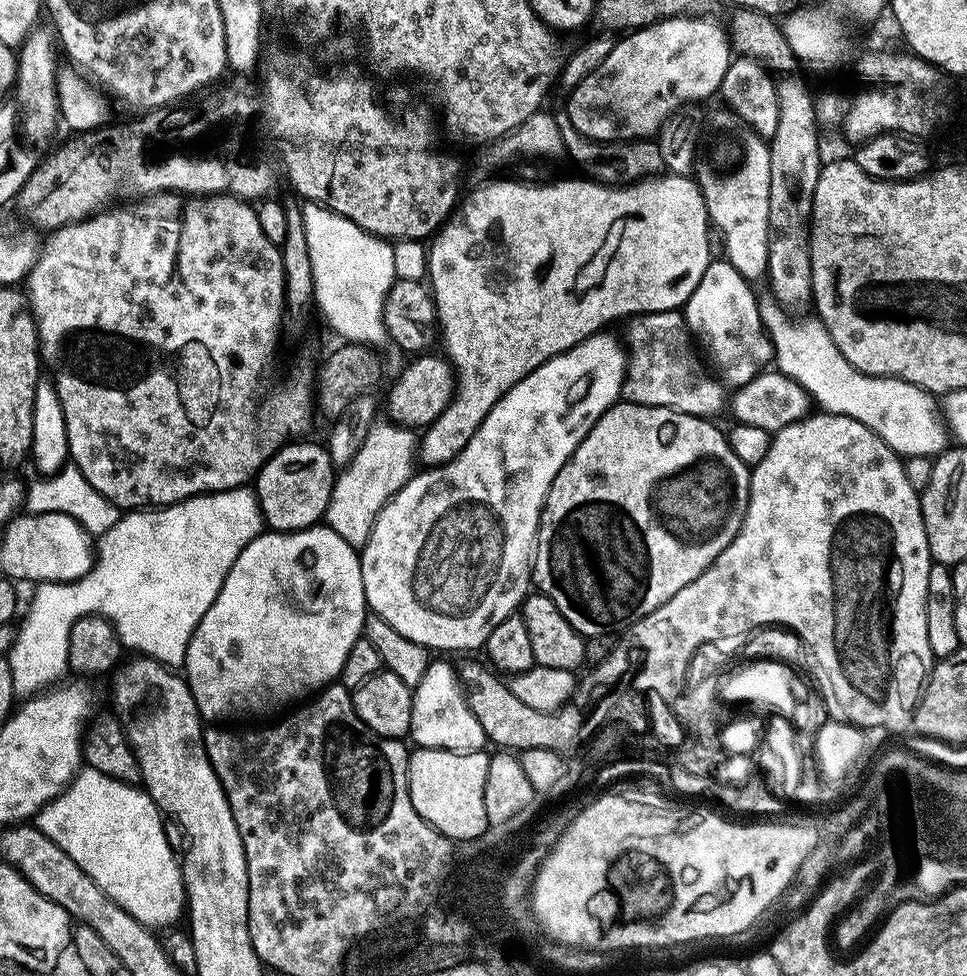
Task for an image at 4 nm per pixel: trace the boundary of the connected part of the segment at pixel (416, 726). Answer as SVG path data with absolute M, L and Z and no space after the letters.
M433 659L429 663L422 682L412 693L410 740L422 748L441 748L447 752L478 752L485 747L484 731L468 705L457 669L444 660Z

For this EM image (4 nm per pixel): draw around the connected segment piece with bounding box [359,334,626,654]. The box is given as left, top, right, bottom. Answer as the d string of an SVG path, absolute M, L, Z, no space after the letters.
M597 334L586 338L581 344L576 344L568 352L560 356L553 356L538 370L531 372L522 382L518 382L501 396L495 406L486 414L486 418L478 426L474 438L457 454L448 464L429 467L428 472L413 475L402 490L397 492L388 505L378 514L378 518L372 527L372 533L364 543L359 553L360 569L362 570L362 586L364 587L364 599L367 607L375 615L381 616L398 634L406 634L414 642L424 645L429 650L445 648L452 652L469 653L471 649L466 640L452 640L444 632L438 630L446 626L446 620L432 618L430 612L424 612L418 604L412 604L406 594L406 574L404 574L404 548L406 538L426 538L426 532L430 524L438 522L438 514L448 510L452 514L456 510L456 502L474 498L488 502L498 514L508 518L508 514L520 514L522 526L528 530L534 524L540 524L540 511L544 509L544 499L562 466L574 454L576 447L586 438L586 434L602 418L602 414L613 404L621 399L626 377L626 348L619 344L612 336Z

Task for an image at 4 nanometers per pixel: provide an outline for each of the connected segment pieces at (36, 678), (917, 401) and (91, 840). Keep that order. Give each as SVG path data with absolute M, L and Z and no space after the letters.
M241 486L239 488L230 488L227 492L214 492L211 494L201 494L194 496L190 500L182 500L179 504L169 504L167 506L157 507L155 510L132 510L127 514L121 515L120 519L114 522L114 526L110 526L110 530L106 530L98 540L98 551L94 556L92 569L80 580L73 580L67 584L45 584L41 583L40 588L32 596L32 605L28 608L28 617L24 620L23 628L16 633L16 640L12 643L12 647L6 653L6 659L10 666L10 674L14 678L14 690L16 696L20 698L28 698L33 694L39 693L45 686L52 686L61 679L59 678L63 672L69 671L68 666L68 635L74 626L74 622L83 616L104 616L112 621L112 625L116 628L116 633L120 635L121 645L125 649L133 648L133 653L139 654L141 657L156 660L159 664L165 666L183 665L186 658L186 650L190 638L194 634L194 630L200 624L201 618L206 614L206 610L210 610L212 601L216 599L216 595L220 592L220 588L224 585L224 580L228 576L228 572L232 569L232 563L238 558L238 554L251 540L261 535L262 529L265 527L264 517L260 515L260 504L256 500L256 493L251 487Z
M777 306L765 307L764 327L772 341L774 364L791 380L797 380L809 397L821 404L825 413L849 416L862 422L888 443L901 457L935 457L945 451L944 428L936 421L933 397L924 389L894 376L867 376L854 367L818 329L793 323Z
M84 766L72 777L71 784L54 797L35 817L35 827L54 841L118 906L122 906L136 921L145 926L166 924L186 906L181 865L172 857L168 836L164 833L162 813L147 791L123 784L98 770Z

